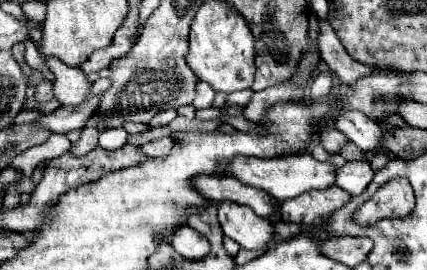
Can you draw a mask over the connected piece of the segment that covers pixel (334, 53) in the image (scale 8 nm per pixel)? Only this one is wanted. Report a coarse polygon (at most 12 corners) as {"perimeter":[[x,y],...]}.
{"perimeter":[[319,20],[321,60],[343,84],[375,72],[347,56],[333,28]]}

